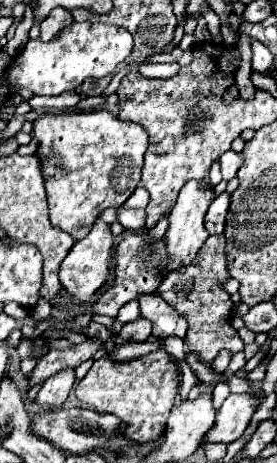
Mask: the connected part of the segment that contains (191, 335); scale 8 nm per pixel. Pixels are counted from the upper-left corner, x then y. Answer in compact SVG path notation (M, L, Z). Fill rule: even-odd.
M211 235L203 245L203 251L199 251L199 259L195 259L191 267L183 267L183 271L167 275L167 279L163 279L163 283L157 289L159 295L187 319L189 349L197 353L201 361L207 363L211 363L221 349L229 349L231 353L241 351L241 337L229 323L233 317L233 301L231 295L223 291L223 281L229 277L223 249L225 249L223 235ZM213 243L221 243L221 251Z

